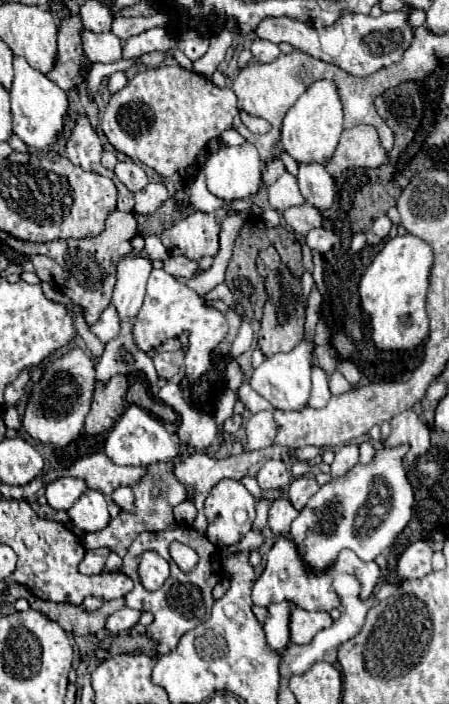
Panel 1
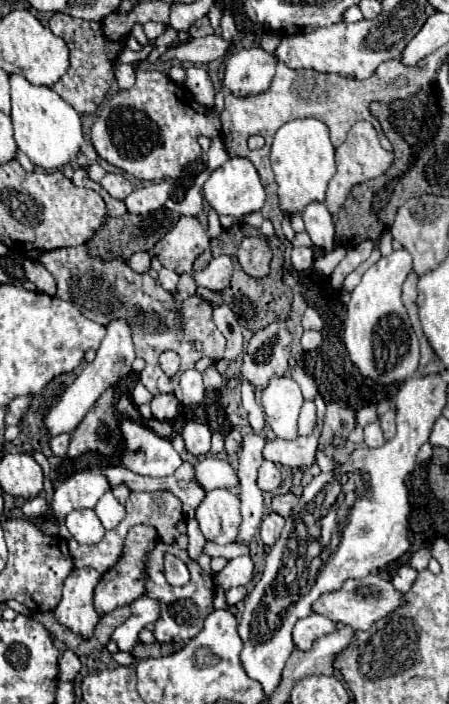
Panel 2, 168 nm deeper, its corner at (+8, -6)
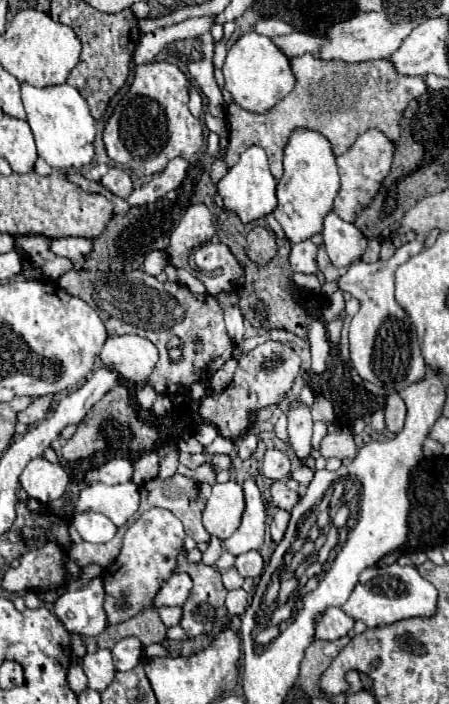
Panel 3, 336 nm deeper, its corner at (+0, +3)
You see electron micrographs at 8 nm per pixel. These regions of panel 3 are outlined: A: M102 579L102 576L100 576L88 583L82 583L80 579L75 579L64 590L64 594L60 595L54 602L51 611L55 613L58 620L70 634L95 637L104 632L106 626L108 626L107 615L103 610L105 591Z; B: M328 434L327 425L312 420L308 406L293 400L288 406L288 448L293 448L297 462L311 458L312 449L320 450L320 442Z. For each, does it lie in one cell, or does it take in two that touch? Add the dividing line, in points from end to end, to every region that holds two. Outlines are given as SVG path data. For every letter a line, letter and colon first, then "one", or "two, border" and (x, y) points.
A: one
B: two, border (314, 421), (311, 429), (312, 448)

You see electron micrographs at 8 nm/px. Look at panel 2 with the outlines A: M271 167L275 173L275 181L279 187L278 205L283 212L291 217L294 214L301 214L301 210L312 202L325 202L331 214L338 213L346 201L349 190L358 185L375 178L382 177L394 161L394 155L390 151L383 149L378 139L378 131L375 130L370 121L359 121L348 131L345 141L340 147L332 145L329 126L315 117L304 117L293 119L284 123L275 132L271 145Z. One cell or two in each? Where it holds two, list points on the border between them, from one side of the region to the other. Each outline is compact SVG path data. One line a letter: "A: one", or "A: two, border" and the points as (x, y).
A: two, border (336, 148), (334, 151), (335, 171), (326, 186), (324, 201)

